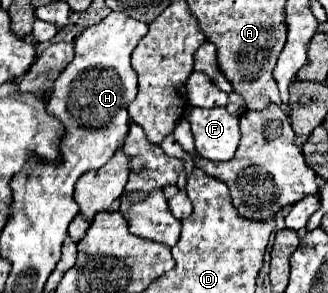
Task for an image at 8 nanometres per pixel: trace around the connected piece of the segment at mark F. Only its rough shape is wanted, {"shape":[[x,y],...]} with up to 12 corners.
{"shape":[[192,108],[196,152],[230,160],[238,118],[226,108]]}

